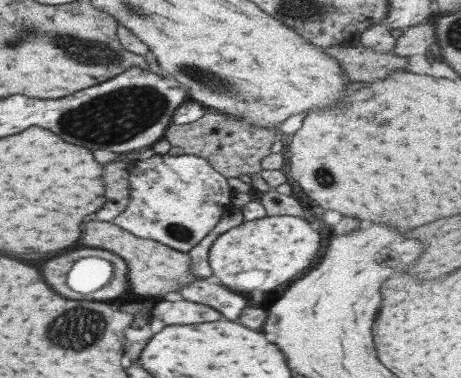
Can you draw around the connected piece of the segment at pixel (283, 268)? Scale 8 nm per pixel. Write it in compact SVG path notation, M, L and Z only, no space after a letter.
M292 215L245 221L213 241L209 249L209 267L219 283L233 291L271 291L305 273L319 251L319 239L319 233L313 231L307 221Z

